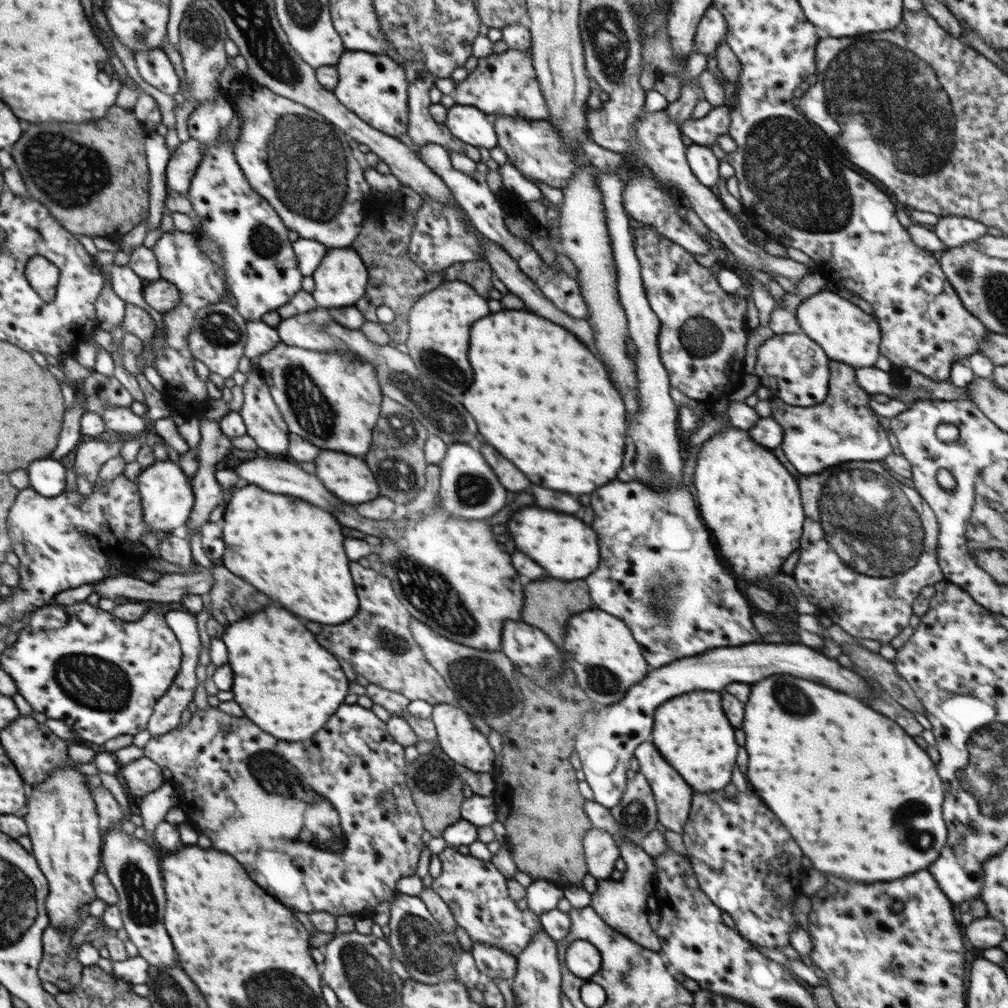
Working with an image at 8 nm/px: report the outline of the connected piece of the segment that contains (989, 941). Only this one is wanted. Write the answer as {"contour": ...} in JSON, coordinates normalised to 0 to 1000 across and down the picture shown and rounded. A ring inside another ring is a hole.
{"contour":[[[984,910],[966,912],[957,921],[960,933],[971,944],[978,940],[990,939],[992,935],[997,933],[995,917]]]}

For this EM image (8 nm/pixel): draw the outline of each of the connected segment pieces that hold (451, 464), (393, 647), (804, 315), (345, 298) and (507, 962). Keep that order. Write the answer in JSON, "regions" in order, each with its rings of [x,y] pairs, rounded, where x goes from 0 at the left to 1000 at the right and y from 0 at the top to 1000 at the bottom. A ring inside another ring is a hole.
{"regions":[[[[465,439],[444,441],[436,463],[438,466],[436,491],[432,501],[450,513],[473,517],[486,514],[494,506],[498,506],[509,492],[502,486],[502,483],[494,478],[490,466],[482,458],[482,455],[478,454],[476,448],[472,444],[468,444]]],[[[355,558],[347,560],[347,567],[351,571],[357,603],[343,619],[321,621],[313,631],[315,639],[346,657],[355,670],[377,683],[397,688],[408,695],[421,694],[429,700],[451,697],[452,688],[423,655],[420,645],[411,635],[406,622],[409,611],[391,587],[385,573],[357,562]]],[[[819,287],[797,298],[790,307],[795,328],[812,340],[823,357],[835,358],[845,365],[867,364],[874,349],[874,326],[865,313],[855,309],[844,299]]],[[[348,244],[324,247],[317,264],[310,272],[313,286],[309,293],[314,302],[317,302],[316,306],[319,306],[319,304],[323,304],[323,307],[349,304],[361,294],[366,274],[363,262],[359,260],[357,255]]],[[[469,936],[467,945],[472,953],[472,959],[478,969],[489,972],[501,970],[506,974],[513,961],[513,952],[491,938],[482,936]]]]}

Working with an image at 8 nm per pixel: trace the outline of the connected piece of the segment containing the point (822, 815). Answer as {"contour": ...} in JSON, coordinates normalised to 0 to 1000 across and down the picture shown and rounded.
{"contour":[[[768,669],[752,679],[746,679],[744,694],[740,696],[738,728],[742,744],[742,776],[764,800],[764,804],[774,812],[774,815],[788,829],[796,845],[806,853],[808,861],[812,861],[813,865],[851,875],[883,875],[907,867],[911,863],[919,863],[933,849],[939,834],[939,819],[936,812],[938,782],[935,773],[929,768],[929,760],[923,754],[923,750],[887,714],[871,708],[853,694],[819,683],[815,679],[808,679],[804,675],[794,675],[780,669]]]}

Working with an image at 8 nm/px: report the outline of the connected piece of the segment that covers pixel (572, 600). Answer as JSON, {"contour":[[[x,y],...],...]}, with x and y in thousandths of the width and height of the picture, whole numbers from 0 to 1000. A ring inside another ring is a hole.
{"contour":[[[540,573],[540,575],[526,577],[520,587],[522,587],[522,597],[518,603],[519,616],[541,627],[555,643],[556,649],[559,649],[560,621],[563,613],[567,609],[589,603],[580,574],[558,577],[552,573]]]}

